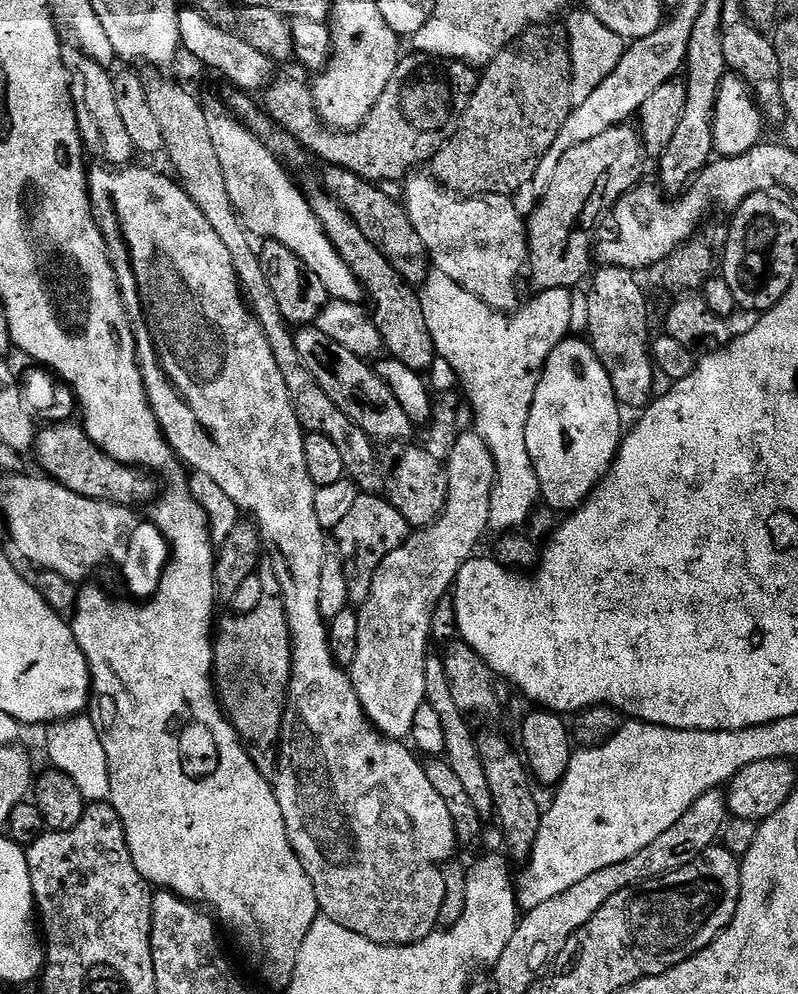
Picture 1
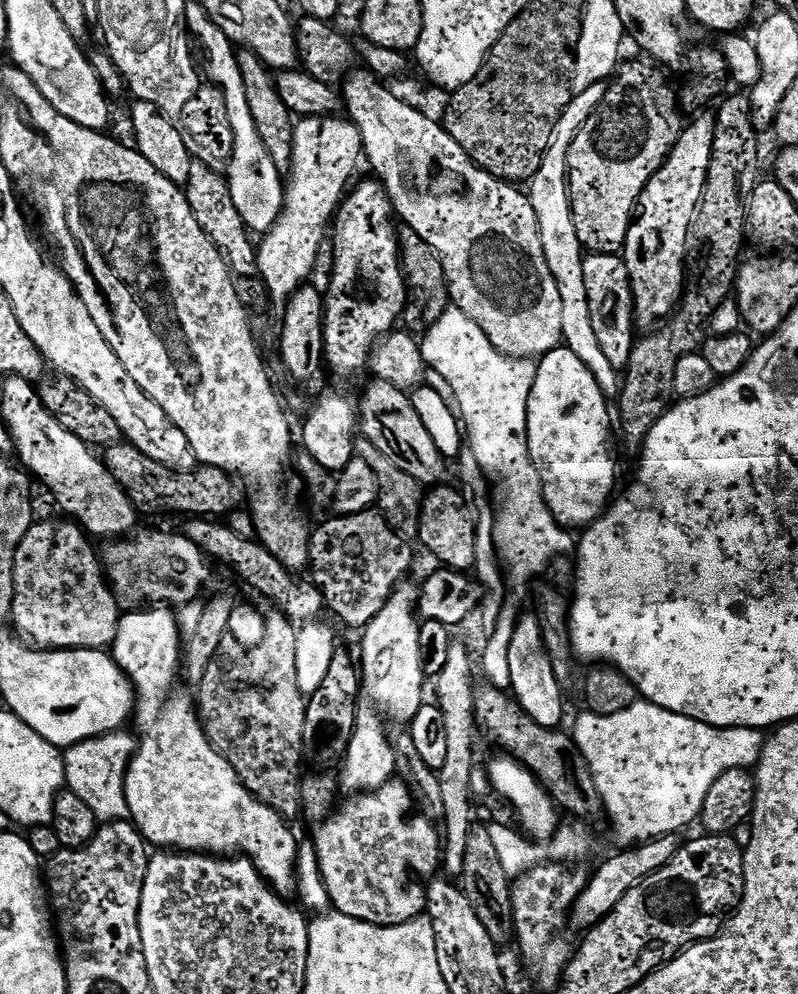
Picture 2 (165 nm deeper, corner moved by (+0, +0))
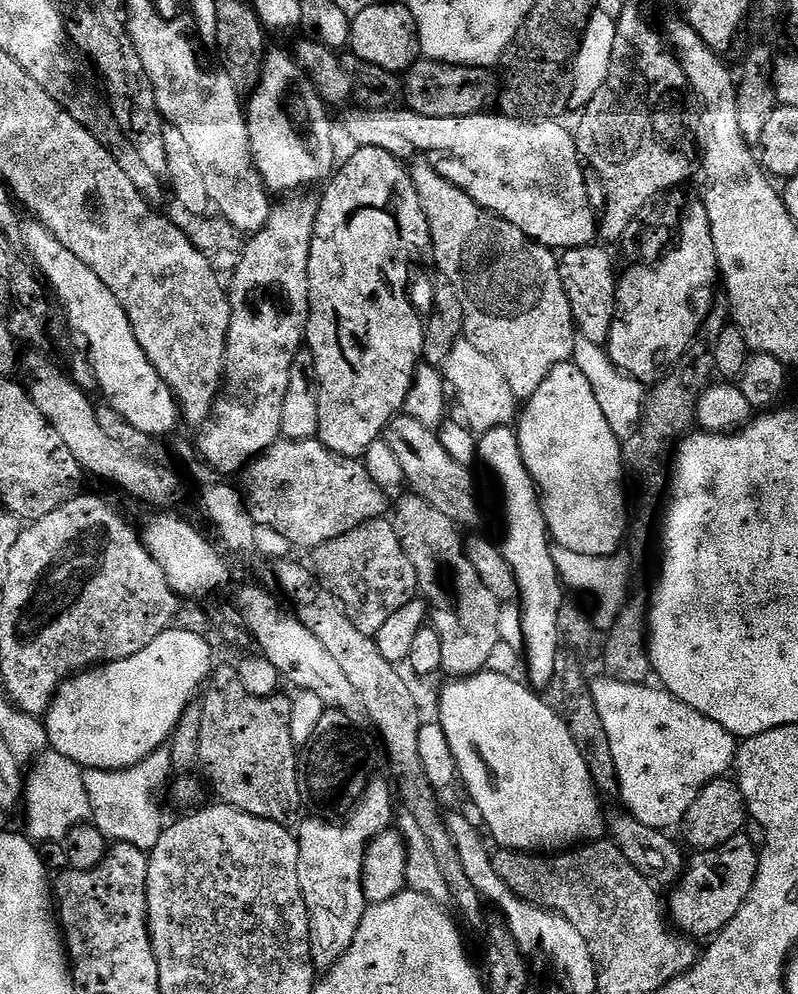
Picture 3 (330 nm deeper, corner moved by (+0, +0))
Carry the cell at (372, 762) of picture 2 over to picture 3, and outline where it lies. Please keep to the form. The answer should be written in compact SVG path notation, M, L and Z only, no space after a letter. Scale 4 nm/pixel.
M376 778L369 779L368 781L368 789L364 791L364 796L361 800L357 800L354 807L349 811L346 819L343 822L336 822L340 824L331 824L328 820L307 820L307 818L301 819L299 821L298 827L300 827L300 832L298 831L298 839L300 842L300 861L298 862L298 882L302 886L302 894L304 895L304 901L306 902L306 906L308 907L308 917L310 918L310 942L312 943L312 963L316 965L317 969L320 970L331 970L334 965L336 965L337 962L341 960L341 958L346 954L346 950L350 950L350 946L354 942L354 938L358 934L358 926L362 922L362 918L364 917L364 912L368 907L370 906L370 901L367 899L367 897L364 896L364 857L368 854L368 846L369 843L376 839L377 836L380 835L381 832L389 831L390 823L392 820L394 820L394 812L392 816L392 788L390 785L387 784L384 780L376 780Z

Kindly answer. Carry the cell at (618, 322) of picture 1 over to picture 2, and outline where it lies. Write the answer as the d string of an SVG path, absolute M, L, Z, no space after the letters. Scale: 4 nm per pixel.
M588 254L584 257L586 296L589 298L590 319L598 336L598 345L607 361L617 370L628 367L632 347L638 339L636 313L632 310L630 274L620 254Z

